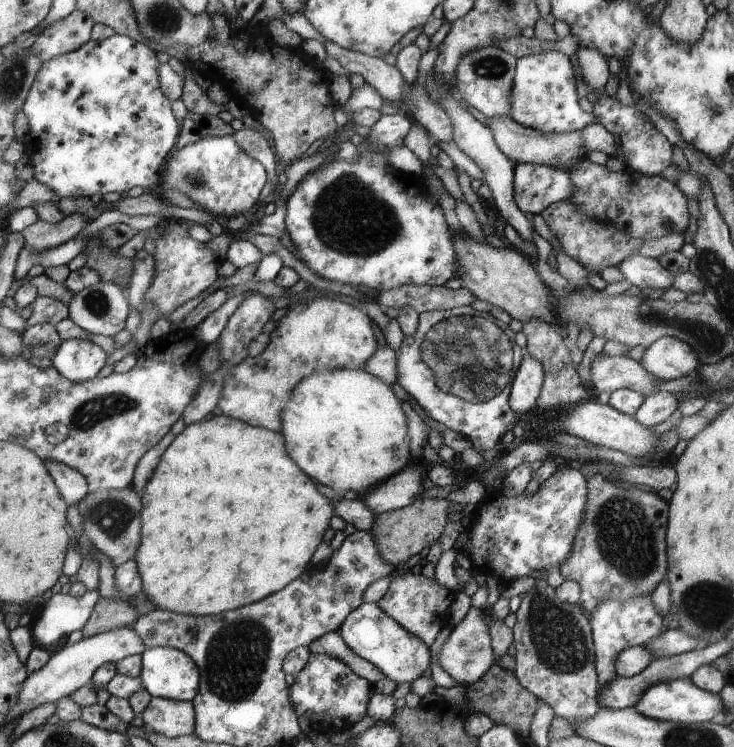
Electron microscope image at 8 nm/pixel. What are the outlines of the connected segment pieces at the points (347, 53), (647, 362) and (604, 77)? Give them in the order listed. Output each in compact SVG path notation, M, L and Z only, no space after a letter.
M329 39L324 42L324 46L328 56L336 58L350 75L353 72L360 74L370 87L376 88L384 100L402 101L405 80L398 67L391 66L384 59L342 48Z
M674 337L658 338L644 349L639 362L658 381L682 378L701 365L696 350Z
M581 46L574 57L578 64L578 70L581 71L582 78L588 85L589 91L597 92L603 89L606 86L606 82L610 80L608 59L604 58L594 48L582 48Z

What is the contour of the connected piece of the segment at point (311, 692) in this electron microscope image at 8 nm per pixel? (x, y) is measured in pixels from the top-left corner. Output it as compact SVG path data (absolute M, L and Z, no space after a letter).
M311 653L308 664L293 676L291 700L302 718L310 720L314 730L343 731L366 716L370 692L374 689L368 679L352 670L342 658L330 654Z

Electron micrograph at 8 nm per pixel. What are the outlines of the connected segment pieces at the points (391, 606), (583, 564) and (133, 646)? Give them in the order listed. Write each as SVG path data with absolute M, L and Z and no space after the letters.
M406 573L405 576L398 576L394 579L395 574L391 574L390 586L388 592L384 594L378 606L391 615L396 622L400 623L406 630L416 634L418 638L423 639L430 647L438 632L448 624L448 608L454 602L454 596L448 596L448 588L436 580L428 579L424 575L414 575Z
M591 470L588 500L583 522L576 534L571 557L555 570L564 580L578 582L581 588L578 606L589 615L604 600L628 600L652 594L670 569L666 532L668 504L652 492L618 488L608 484L600 473Z
M130 626L106 630L106 632L83 638L79 642L67 644L52 655L46 666L30 671L27 680L24 681L23 692L19 694L19 701L8 713L5 724L20 718L23 714L35 709L36 706L42 706L48 702L56 703L60 698L68 697L75 690L91 682L95 670L102 664L117 663L130 655L141 655L146 649L142 638L139 638L134 628Z

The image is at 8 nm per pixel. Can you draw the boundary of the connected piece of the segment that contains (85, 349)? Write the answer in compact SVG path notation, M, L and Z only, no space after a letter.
M66 339L58 346L52 359L55 369L72 382L82 382L96 377L106 364L109 354L95 342L82 339Z

